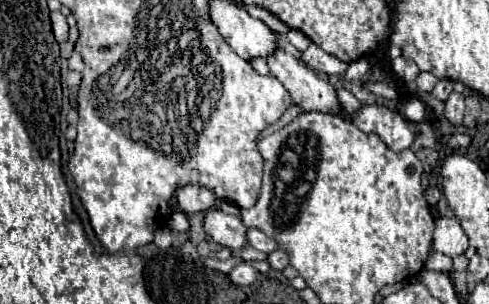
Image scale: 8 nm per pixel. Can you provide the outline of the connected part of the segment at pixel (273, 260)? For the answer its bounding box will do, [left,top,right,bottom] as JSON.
[269,249,289,271]

